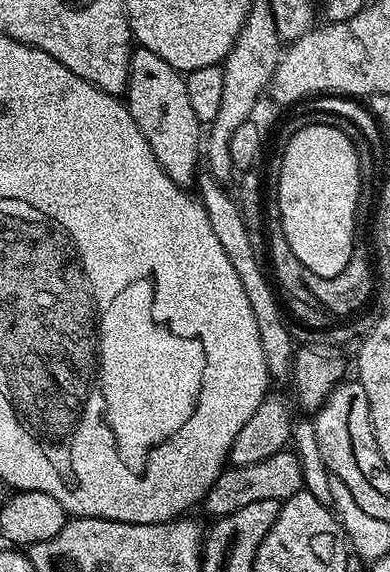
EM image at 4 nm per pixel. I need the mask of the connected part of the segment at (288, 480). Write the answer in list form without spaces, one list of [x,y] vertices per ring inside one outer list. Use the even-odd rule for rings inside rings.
[[[288,449],[279,451],[275,456],[267,456],[267,460],[259,460],[259,464],[233,466],[221,471],[209,491],[205,493],[203,509],[213,514],[214,519],[226,518],[231,512],[239,512],[239,508],[247,508],[247,504],[255,504],[255,500],[275,500],[284,502],[286,498],[295,496],[304,487],[304,474],[296,453]]]

